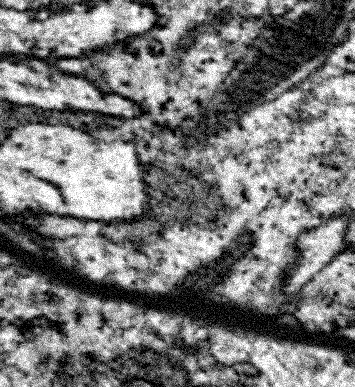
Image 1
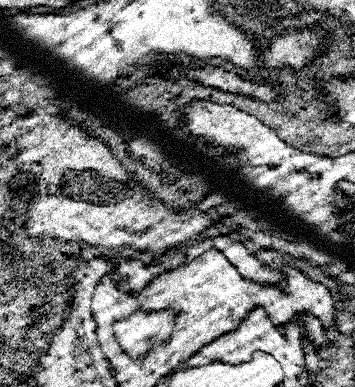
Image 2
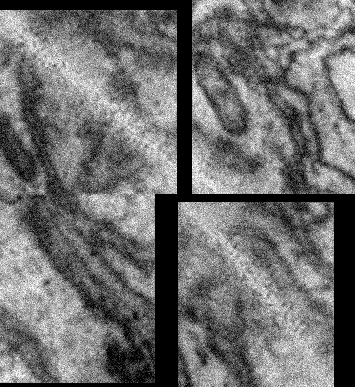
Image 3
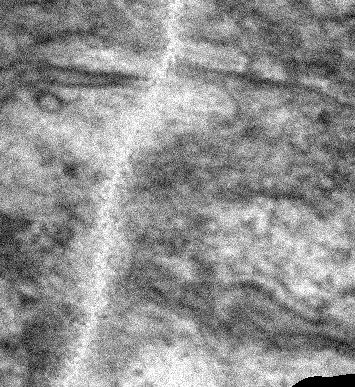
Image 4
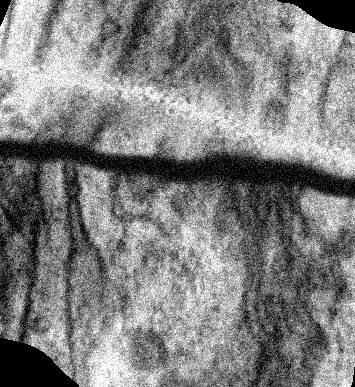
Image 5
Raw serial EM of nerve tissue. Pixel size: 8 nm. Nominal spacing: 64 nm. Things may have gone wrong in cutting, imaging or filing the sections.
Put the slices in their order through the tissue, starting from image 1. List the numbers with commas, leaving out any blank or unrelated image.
1, 4, 5, 2, 3

